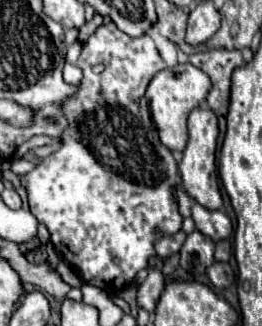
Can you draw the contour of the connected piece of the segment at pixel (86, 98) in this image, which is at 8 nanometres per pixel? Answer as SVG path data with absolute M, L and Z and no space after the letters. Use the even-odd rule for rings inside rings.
M109 23L101 25L83 45L77 67L83 69L77 93L61 103L61 111L69 123L61 133L61 147L25 175L29 209L49 229L51 243L61 253L63 261L79 271L87 285L103 291L119 291L129 285L141 269L149 267L149 259L155 257L153 243L163 235L177 233L183 221L175 201L179 167L171 151L159 141L147 103L143 101L149 81L167 65L149 37L131 39ZM99 63L105 71L95 73L93 65Z

